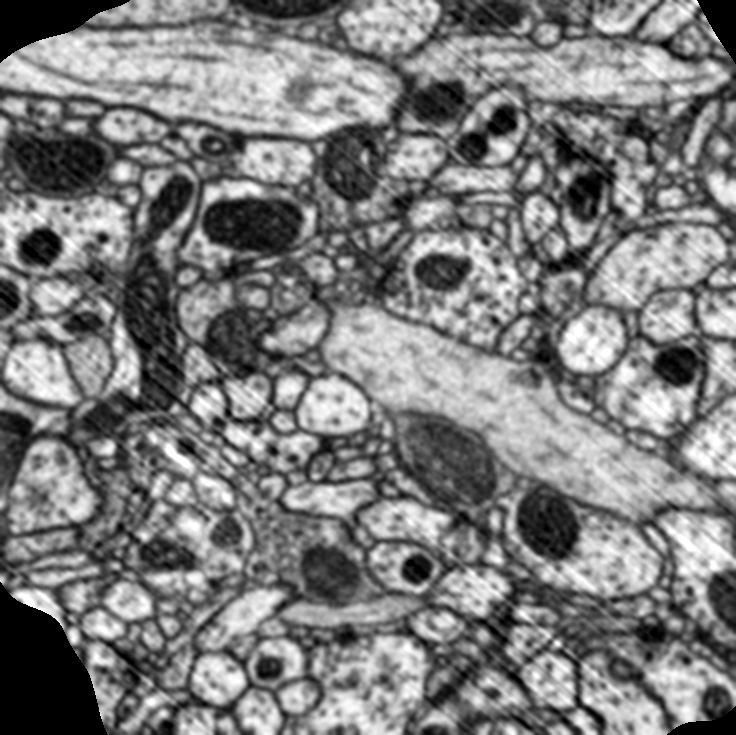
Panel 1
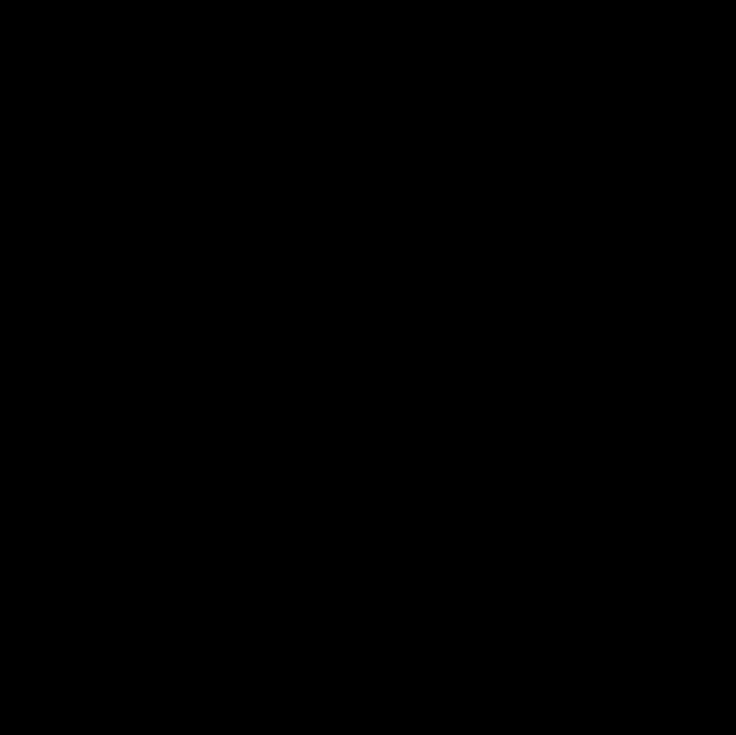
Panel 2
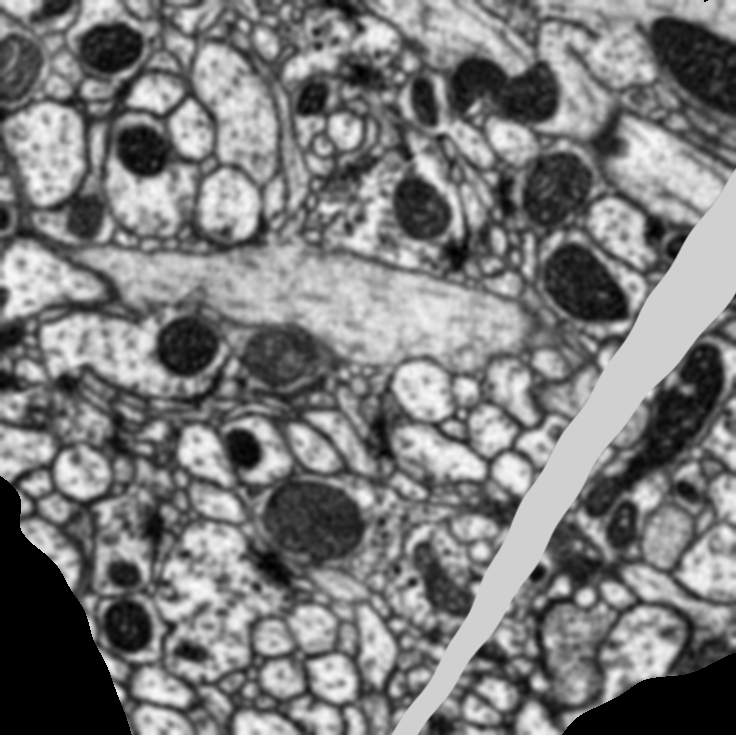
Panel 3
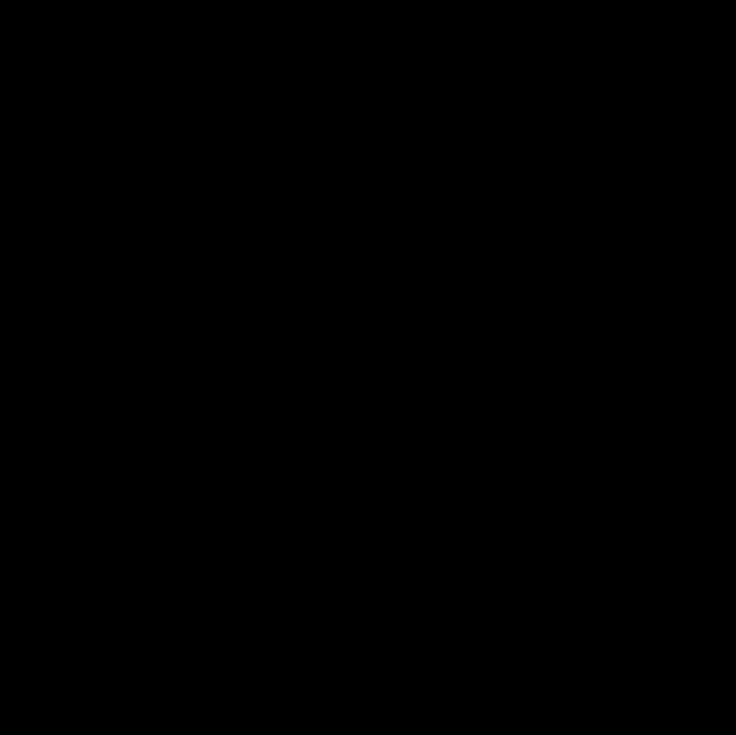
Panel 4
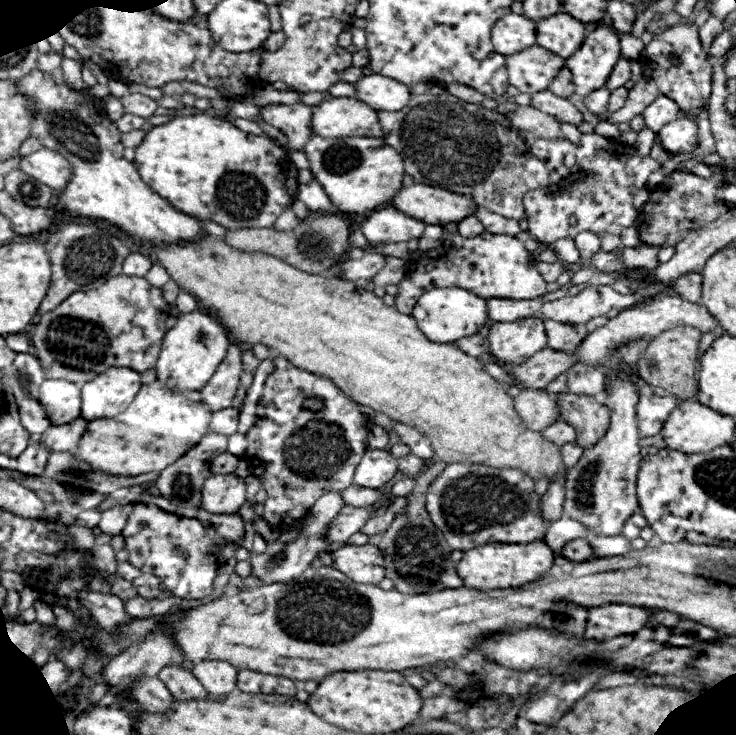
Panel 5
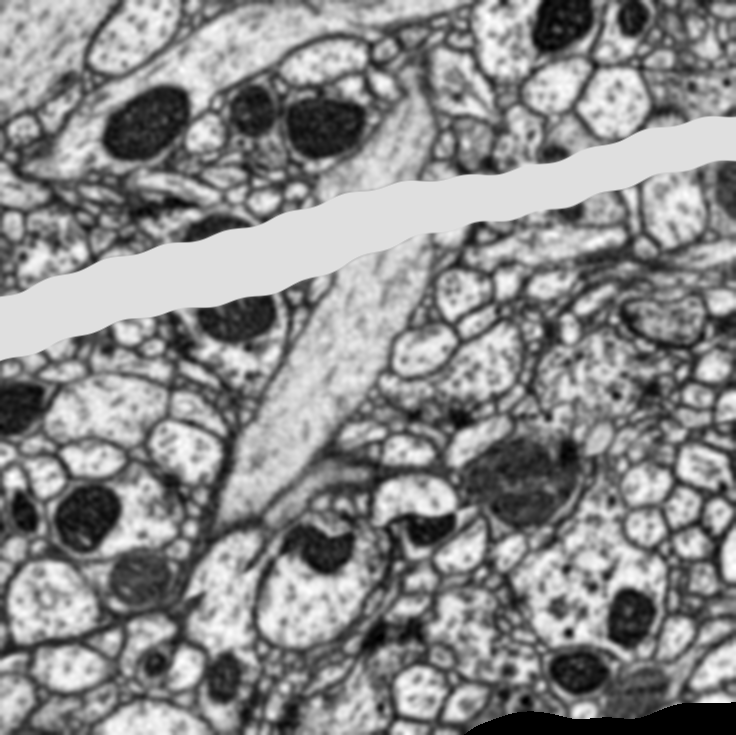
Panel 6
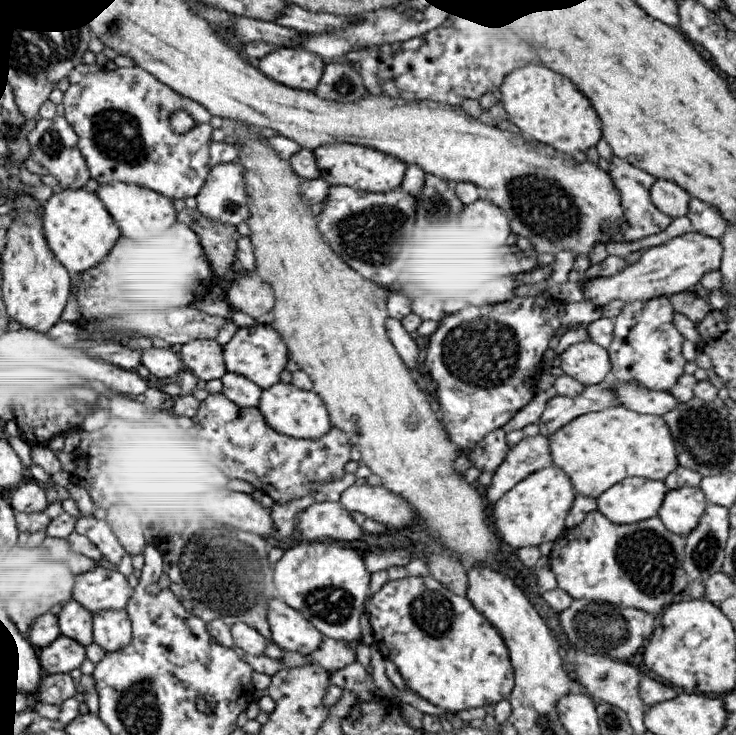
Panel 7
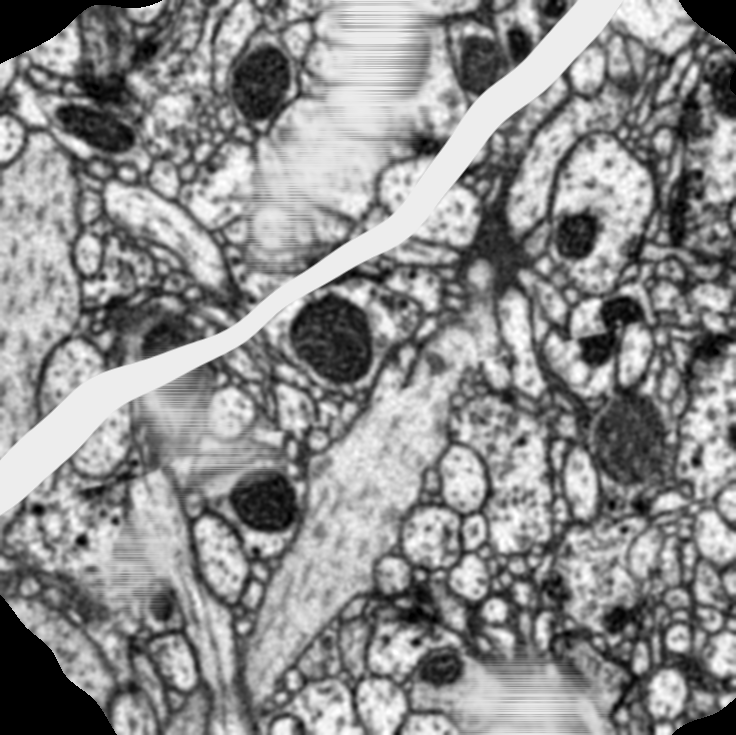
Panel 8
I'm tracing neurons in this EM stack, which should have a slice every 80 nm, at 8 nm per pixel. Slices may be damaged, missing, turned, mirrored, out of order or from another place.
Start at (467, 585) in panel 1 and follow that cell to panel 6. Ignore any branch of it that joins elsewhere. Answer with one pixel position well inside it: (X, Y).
(463, 554)

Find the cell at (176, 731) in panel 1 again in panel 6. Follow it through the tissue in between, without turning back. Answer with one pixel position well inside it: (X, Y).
(717, 514)

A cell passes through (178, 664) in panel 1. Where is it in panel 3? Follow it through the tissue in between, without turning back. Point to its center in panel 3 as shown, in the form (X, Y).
(375, 707)

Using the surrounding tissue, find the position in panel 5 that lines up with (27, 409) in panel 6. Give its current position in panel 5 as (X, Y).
(85, 473)

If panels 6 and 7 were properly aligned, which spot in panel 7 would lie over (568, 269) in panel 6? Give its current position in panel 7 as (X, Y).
(145, 348)

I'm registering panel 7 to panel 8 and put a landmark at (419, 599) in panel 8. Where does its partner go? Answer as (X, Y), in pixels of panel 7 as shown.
(212, 307)

